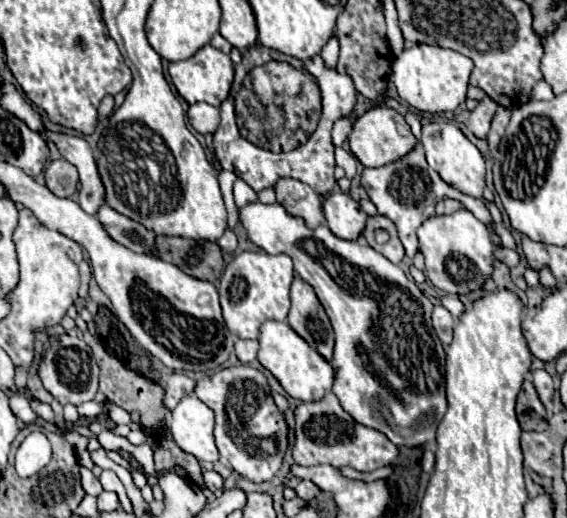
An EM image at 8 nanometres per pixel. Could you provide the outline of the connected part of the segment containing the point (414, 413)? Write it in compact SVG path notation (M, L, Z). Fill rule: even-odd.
M246 203L238 209L238 219L248 239L256 247L264 249L266 253L286 253L292 257L294 271L312 285L316 297L326 309L336 335L332 359L336 377L332 391L338 397L342 409L350 413L360 425L384 433L396 447L424 447L436 443L434 435L448 407L444 383L444 349L432 329L432 303L422 295L418 285L398 265L390 263L372 247L358 241L340 239L324 223L316 229L310 229L302 217L290 215L280 203ZM376 373L384 375L386 385L376 379Z

